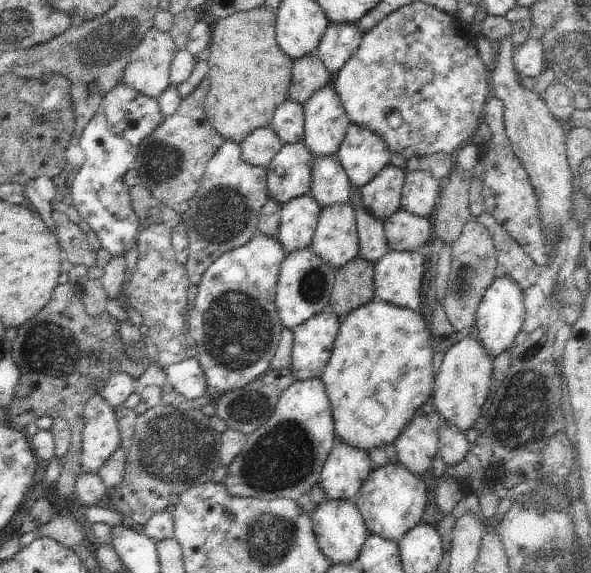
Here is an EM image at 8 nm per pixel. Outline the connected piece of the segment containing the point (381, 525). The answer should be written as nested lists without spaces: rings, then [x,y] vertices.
[[[389,464],[371,470],[355,502],[369,536],[381,536],[399,543],[406,533],[421,523],[427,505],[427,487],[423,479],[408,472],[401,464]]]

